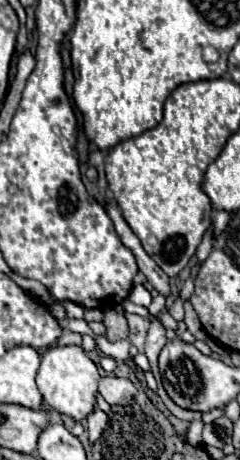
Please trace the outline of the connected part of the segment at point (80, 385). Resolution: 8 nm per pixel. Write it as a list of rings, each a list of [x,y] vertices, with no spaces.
[[[53,346],[41,358],[41,368],[37,372],[37,386],[47,406],[79,422],[87,418],[97,406],[95,394],[99,378],[101,376],[95,362],[87,356],[87,352],[81,346]]]

